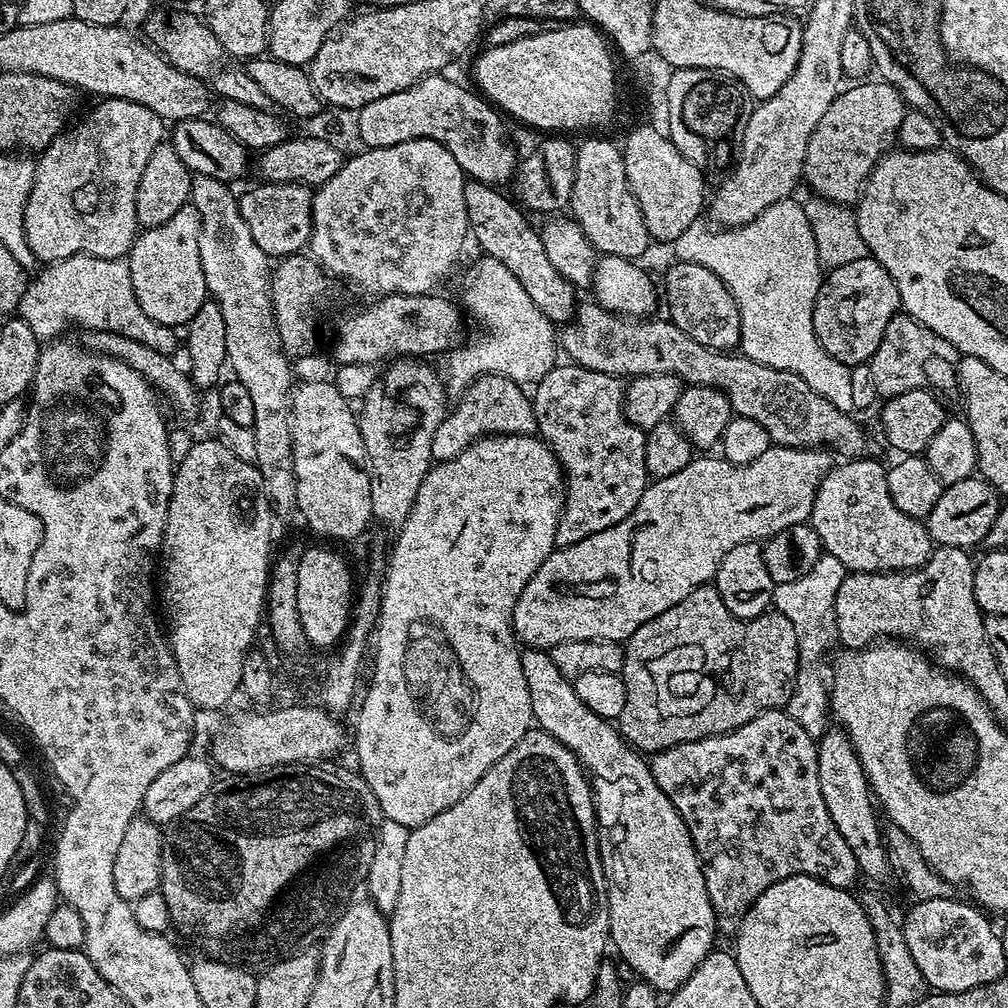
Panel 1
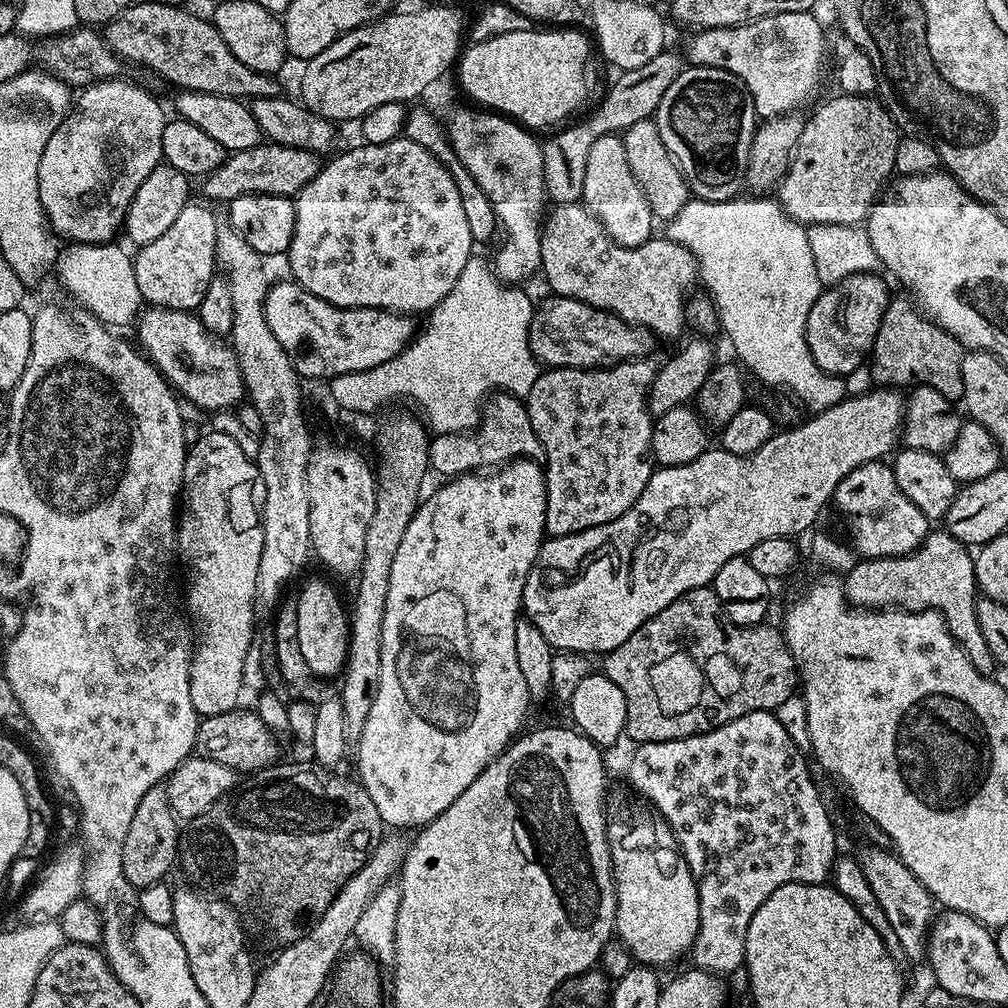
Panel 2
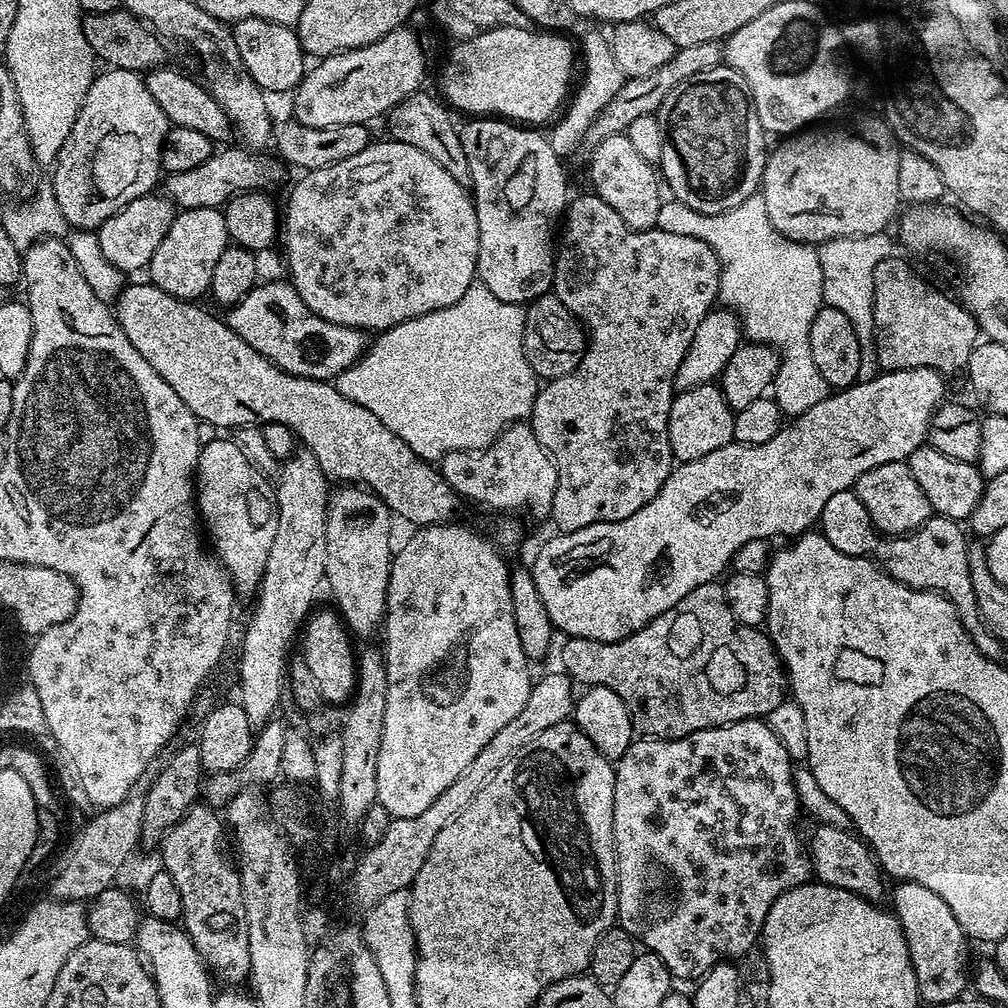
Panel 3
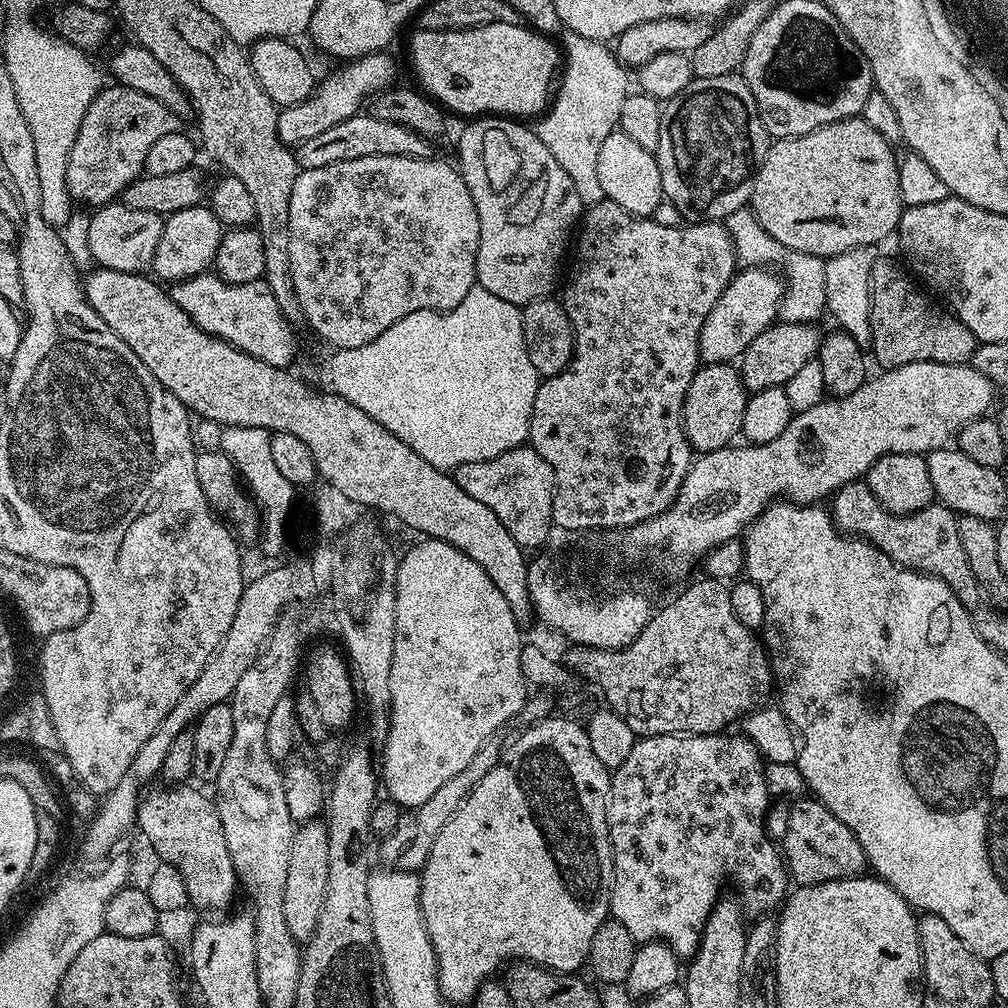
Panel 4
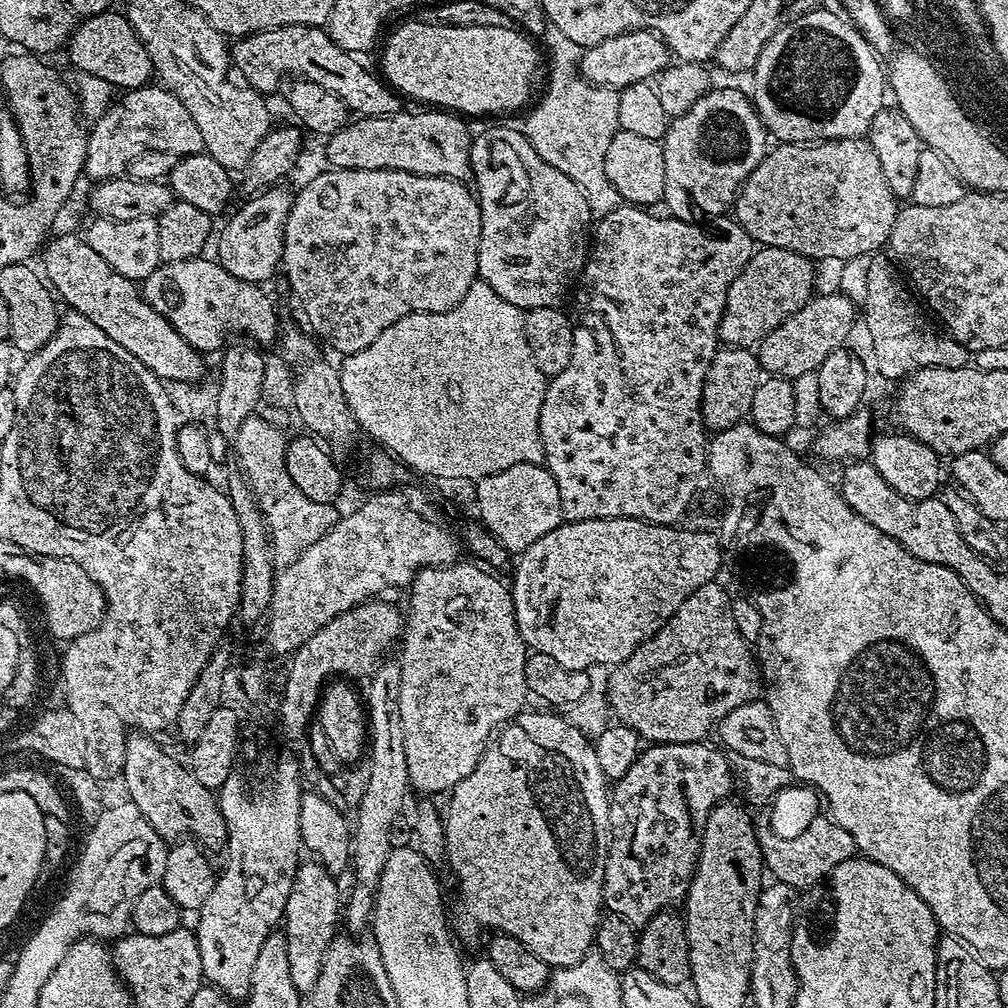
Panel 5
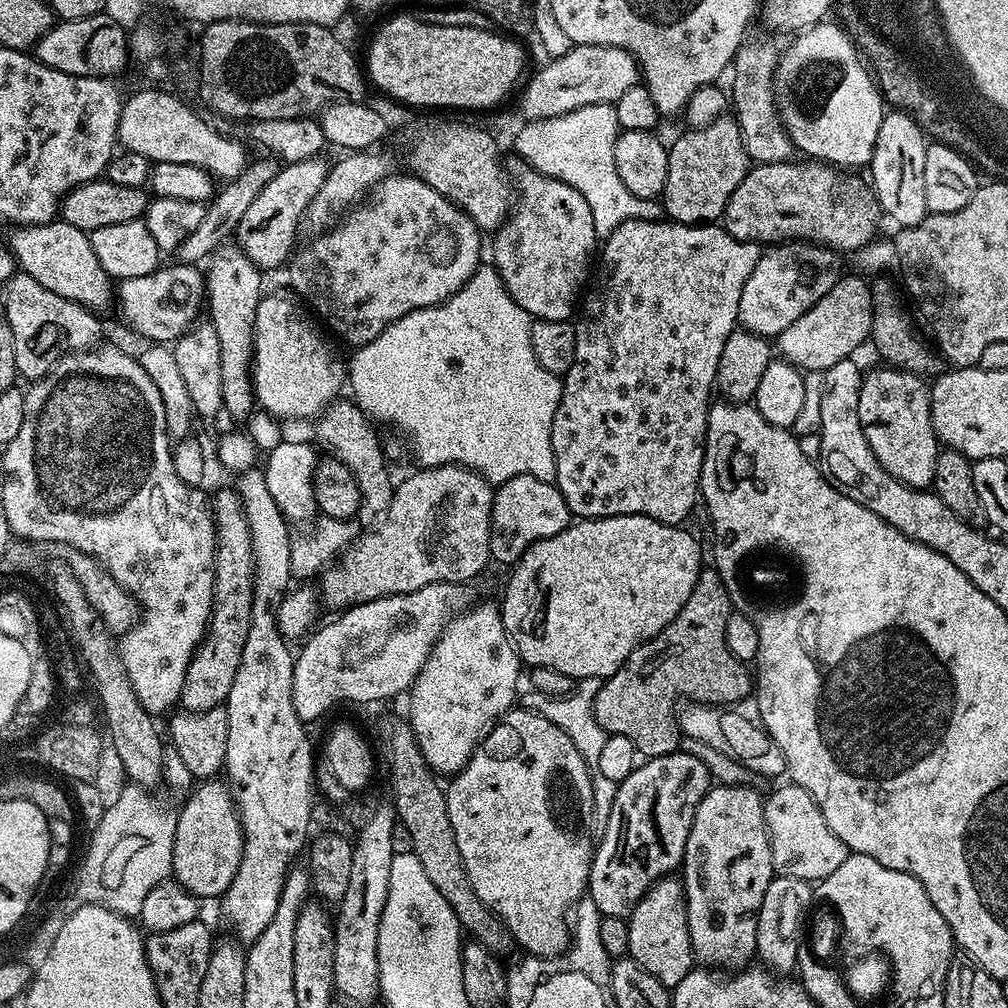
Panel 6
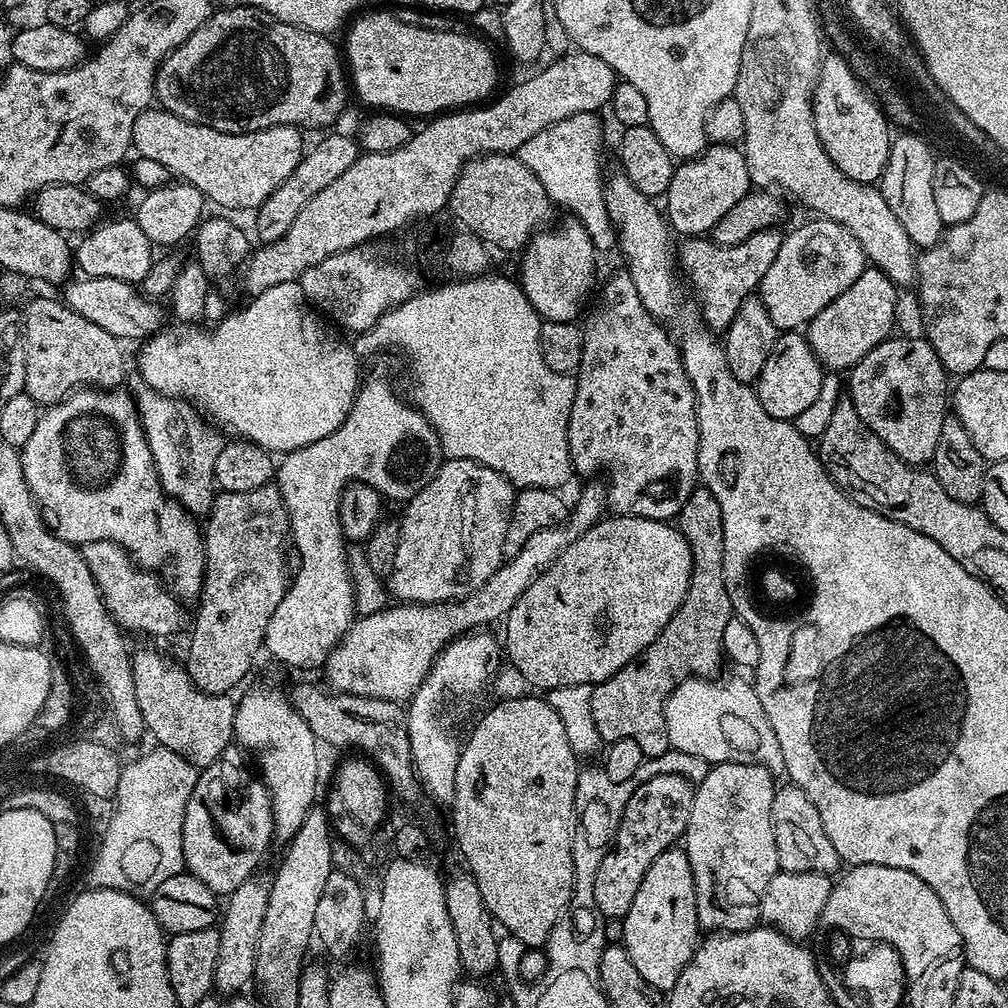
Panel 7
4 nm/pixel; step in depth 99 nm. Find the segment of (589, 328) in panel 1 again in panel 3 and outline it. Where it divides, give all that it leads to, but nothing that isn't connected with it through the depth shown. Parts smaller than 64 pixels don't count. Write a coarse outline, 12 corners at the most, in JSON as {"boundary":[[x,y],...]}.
{"boundary":[[556,295],[524,308],[522,346],[541,381],[570,374],[586,333]]}

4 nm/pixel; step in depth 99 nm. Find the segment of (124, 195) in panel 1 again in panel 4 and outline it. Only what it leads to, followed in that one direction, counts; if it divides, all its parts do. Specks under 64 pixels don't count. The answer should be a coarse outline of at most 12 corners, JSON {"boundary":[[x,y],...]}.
{"boundary":[[101,87],[66,170],[73,201],[113,203],[177,131],[138,90]]}

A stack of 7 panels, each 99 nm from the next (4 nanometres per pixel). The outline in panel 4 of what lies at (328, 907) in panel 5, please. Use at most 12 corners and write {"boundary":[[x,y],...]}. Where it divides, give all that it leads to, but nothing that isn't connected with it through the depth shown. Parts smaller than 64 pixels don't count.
{"boundary":[[327,825],[297,827],[283,898],[291,936],[317,928],[329,878]]}

